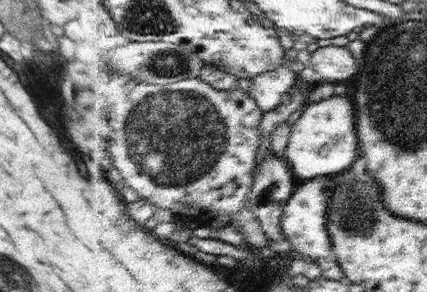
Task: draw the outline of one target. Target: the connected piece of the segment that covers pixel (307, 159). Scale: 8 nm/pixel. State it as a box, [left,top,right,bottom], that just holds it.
[286,94,361,179]

